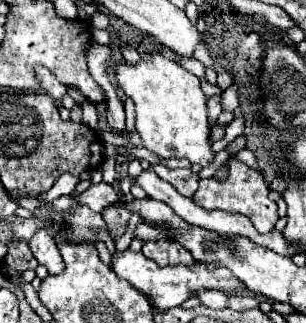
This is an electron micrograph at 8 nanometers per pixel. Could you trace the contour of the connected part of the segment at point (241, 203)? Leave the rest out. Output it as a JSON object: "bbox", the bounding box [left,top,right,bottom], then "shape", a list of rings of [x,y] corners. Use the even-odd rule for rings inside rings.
{"bbox":[193,158,279,234],"shape":[[[229,158],[227,166],[229,166],[229,176],[225,182],[217,182],[215,178],[199,180],[199,188],[193,194],[193,202],[205,210],[223,210],[223,212],[243,214],[253,222],[257,232],[261,232],[261,234],[271,232],[275,228],[275,222],[279,216],[277,216],[277,204],[269,198],[269,188],[267,188],[263,174],[235,158]]]}

